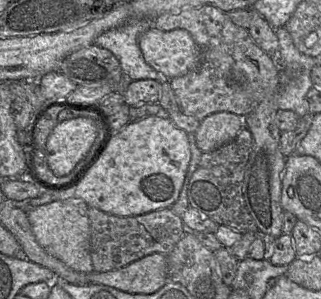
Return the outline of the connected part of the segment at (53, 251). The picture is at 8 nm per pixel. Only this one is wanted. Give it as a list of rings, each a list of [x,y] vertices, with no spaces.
[[[79,198],[56,200],[30,207],[28,220],[38,244],[51,256],[82,273],[94,271],[90,253],[89,206]]]

